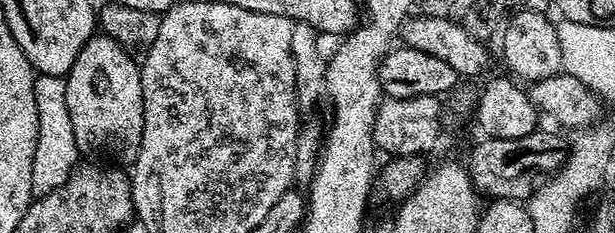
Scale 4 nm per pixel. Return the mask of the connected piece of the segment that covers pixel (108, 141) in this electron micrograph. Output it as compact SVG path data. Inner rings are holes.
M95 33L80 49L80 57L64 77L68 114L72 117L72 129L76 133L76 145L79 152L99 151L102 155L111 155L114 159L133 161L138 156L142 130L144 129L144 97L142 96L142 72L139 64L134 63L135 56L124 50L118 42L104 33Z

